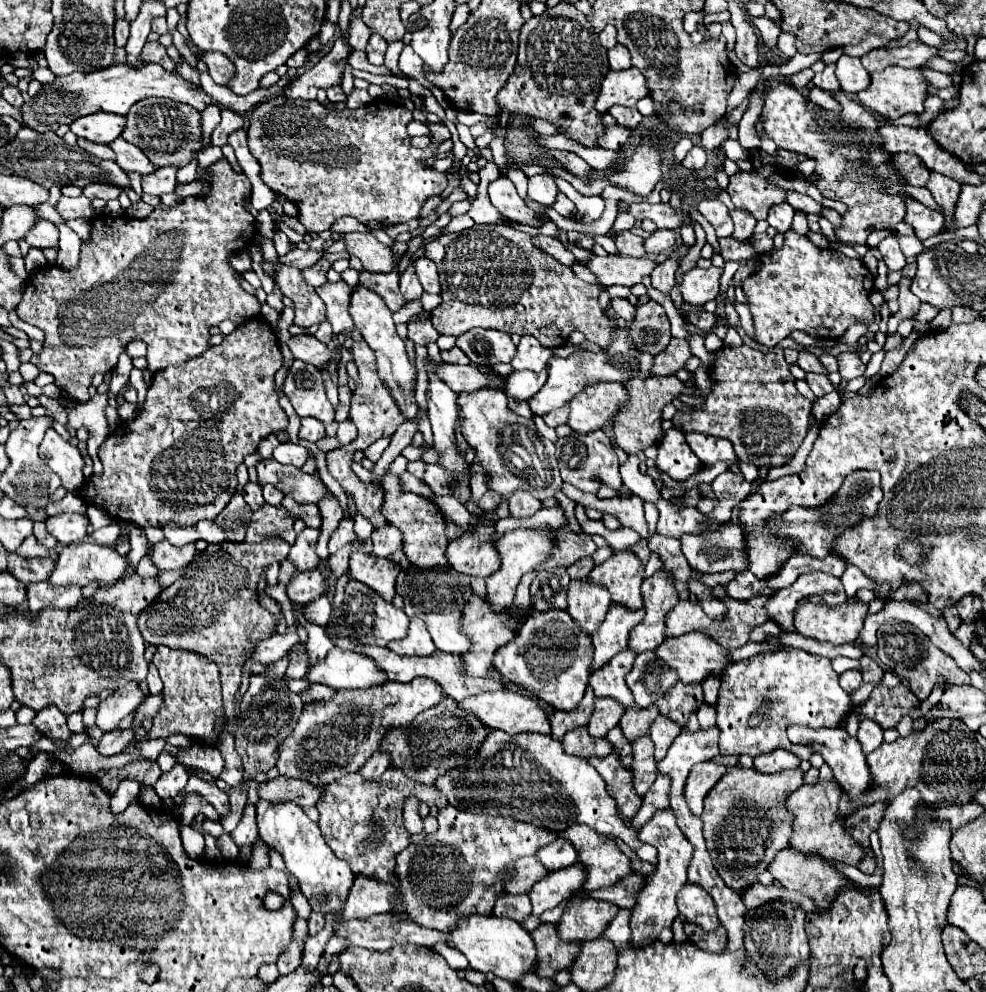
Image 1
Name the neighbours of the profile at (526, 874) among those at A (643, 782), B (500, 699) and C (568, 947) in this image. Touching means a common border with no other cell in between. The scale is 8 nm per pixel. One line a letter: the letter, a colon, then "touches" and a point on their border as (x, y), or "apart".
A: apart
B: apart
C: apart

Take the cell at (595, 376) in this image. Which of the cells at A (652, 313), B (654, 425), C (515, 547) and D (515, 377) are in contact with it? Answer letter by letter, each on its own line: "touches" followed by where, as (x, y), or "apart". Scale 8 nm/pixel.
A: touches (635, 345)
B: touches (637, 378)
C: apart
D: touches (542, 386)

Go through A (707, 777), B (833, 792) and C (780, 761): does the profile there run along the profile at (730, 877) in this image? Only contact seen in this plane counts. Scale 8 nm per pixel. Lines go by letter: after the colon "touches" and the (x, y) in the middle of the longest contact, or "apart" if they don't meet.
A: touches (709, 791)
B: touches (791, 812)
C: touches (775, 771)

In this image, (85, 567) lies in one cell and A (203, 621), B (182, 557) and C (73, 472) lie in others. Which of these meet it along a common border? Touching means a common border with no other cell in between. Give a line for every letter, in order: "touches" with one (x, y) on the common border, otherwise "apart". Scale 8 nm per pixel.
A: apart
B: apart
C: apart

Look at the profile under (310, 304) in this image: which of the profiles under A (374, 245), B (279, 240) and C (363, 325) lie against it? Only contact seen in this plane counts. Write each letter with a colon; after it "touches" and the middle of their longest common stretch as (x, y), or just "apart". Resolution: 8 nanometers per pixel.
A: apart
B: touches (274, 247)
C: apart

